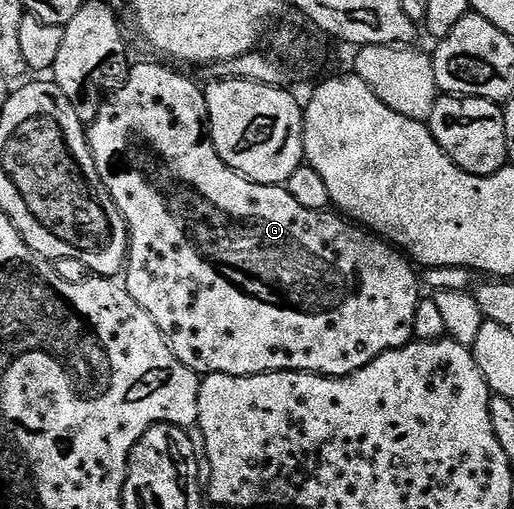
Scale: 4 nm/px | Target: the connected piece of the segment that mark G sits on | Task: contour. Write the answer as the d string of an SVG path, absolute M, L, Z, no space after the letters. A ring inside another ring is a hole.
M135 62L130 68L130 74L126 76L126 82L103 102L102 107L98 110L98 116L95 117L93 123L89 124L88 127L92 161L96 161L96 173L100 173L100 181L108 189L110 196L116 201L116 205L120 209L120 213L126 222L126 227L130 230L130 253L126 256L124 285L128 289L128 293L132 293L132 301L136 301L136 305L140 305L140 309L144 309L144 313L148 313L148 317L152 317L152 321L156 321L156 325L160 329L164 341L172 349L172 353L176 358L178 358L185 367L197 371L199 376L202 377L208 375L265 375L268 371L305 371L308 375L341 377L343 375L350 375L354 371L359 371L360 368L368 365L373 359L383 355L384 352L395 351L396 349L405 347L407 343L411 342L411 340L414 339L416 305L420 298L420 292L418 292L420 275L417 275L417 273L413 271L415 268L412 266L411 260L407 258L401 250L391 246L387 240L363 229L361 226L355 225L351 220L343 217L341 214L335 213L330 209L325 211L304 209L304 205L299 205L296 197L292 197L292 193L288 193L285 186L272 183L254 183L250 179L245 179L245 177L238 174L238 172L233 171L220 157L220 153L216 153L214 142L210 140L209 125L210 114L208 113L208 105L206 104L206 93L201 86L198 88L188 76L181 75L180 72L173 71L172 68L165 67L162 63Z

